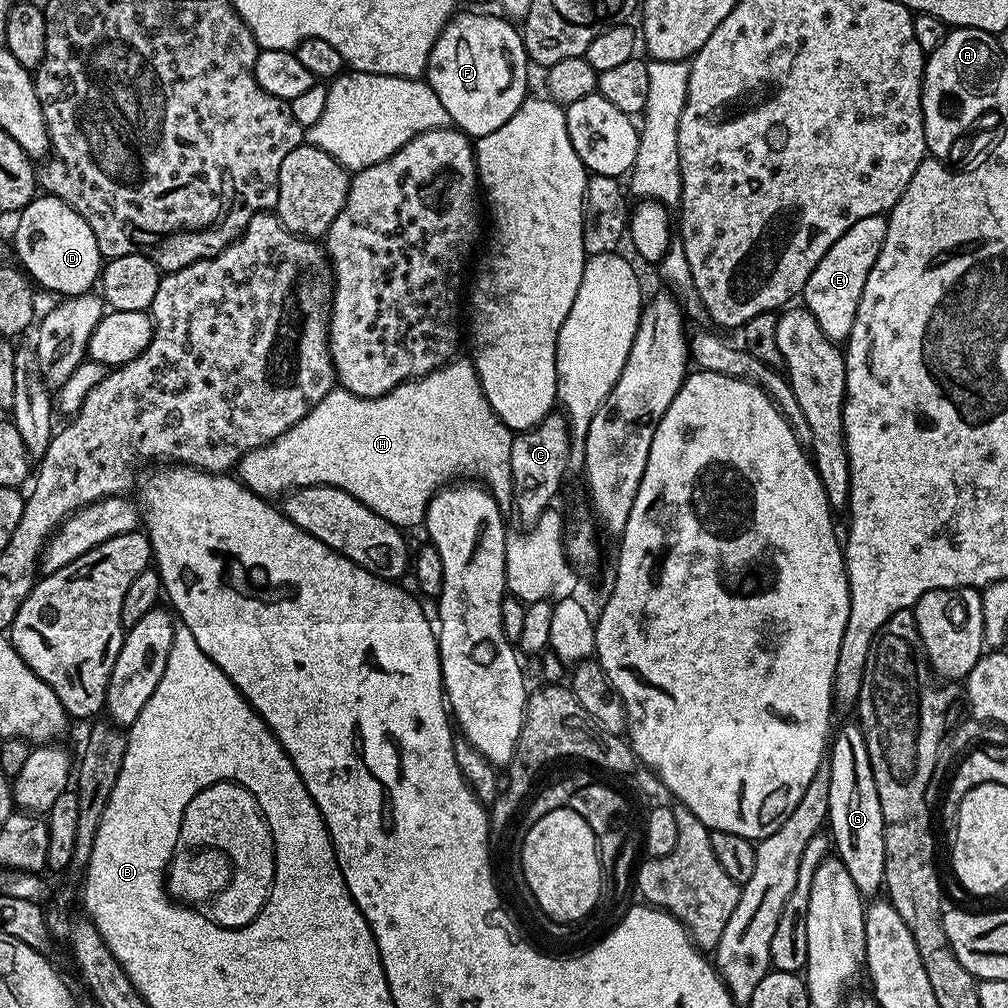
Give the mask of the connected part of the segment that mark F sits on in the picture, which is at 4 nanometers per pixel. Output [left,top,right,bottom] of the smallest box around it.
[426,10,529,138]

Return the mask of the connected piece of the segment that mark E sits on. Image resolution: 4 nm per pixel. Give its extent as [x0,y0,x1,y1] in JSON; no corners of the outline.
[802,215,887,342]

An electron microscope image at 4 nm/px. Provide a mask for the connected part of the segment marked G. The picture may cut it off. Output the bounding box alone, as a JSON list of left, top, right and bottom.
[826,722,886,898]

